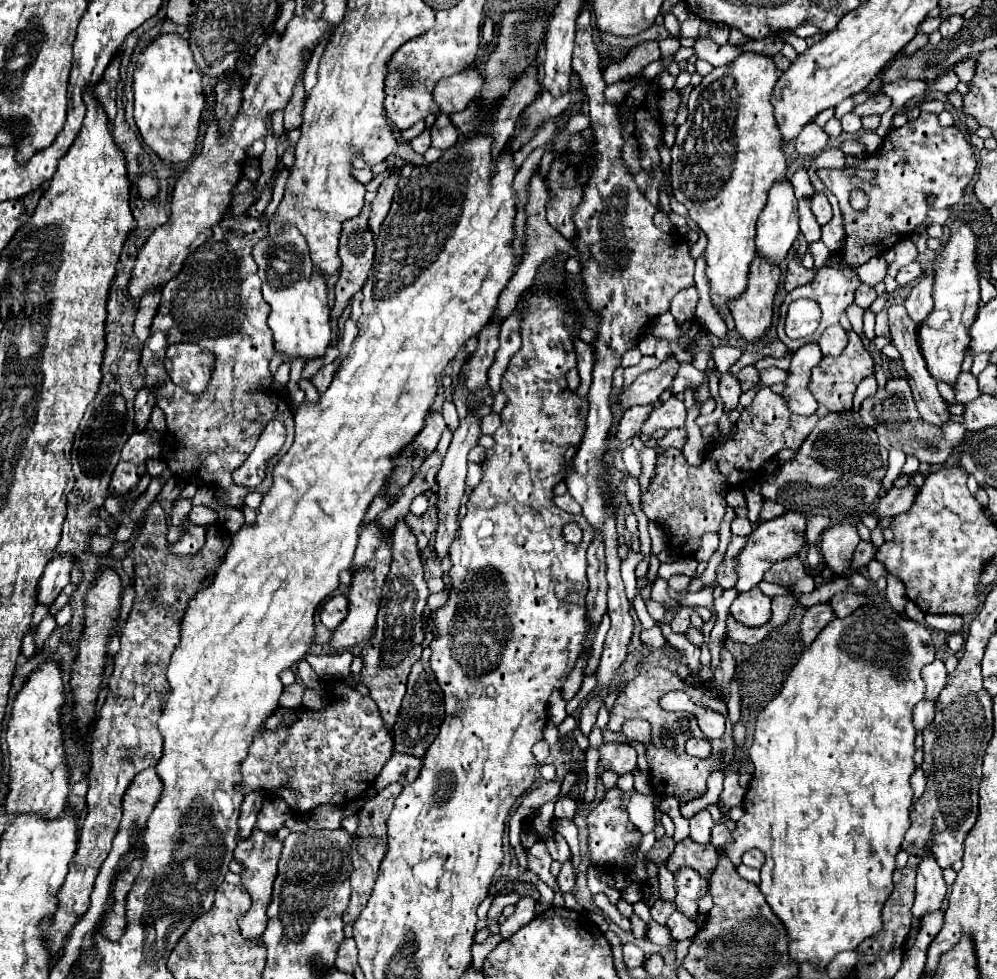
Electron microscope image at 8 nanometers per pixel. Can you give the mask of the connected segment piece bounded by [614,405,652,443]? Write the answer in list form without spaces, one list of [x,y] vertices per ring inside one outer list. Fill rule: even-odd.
[[[640,405],[640,407],[628,409],[628,411],[620,417],[614,437],[616,437],[620,443],[632,439],[632,437],[640,431],[640,427],[644,425],[644,421],[648,419],[650,411],[652,411],[652,407],[648,407],[648,405]]]

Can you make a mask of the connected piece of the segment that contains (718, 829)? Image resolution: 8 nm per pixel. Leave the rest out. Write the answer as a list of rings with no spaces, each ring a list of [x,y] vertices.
[[[716,823],[716,825],[712,827],[712,845],[722,847],[722,845],[726,845],[728,841],[732,841],[730,829],[728,829],[724,823]]]

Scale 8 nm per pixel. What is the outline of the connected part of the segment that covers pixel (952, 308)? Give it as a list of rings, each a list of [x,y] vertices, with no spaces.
[[[956,217],[950,223],[950,239],[934,261],[934,311],[920,323],[920,351],[926,367],[936,381],[954,385],[960,375],[960,365],[970,343],[968,329],[980,307],[980,277],[976,269],[976,235],[968,219]]]

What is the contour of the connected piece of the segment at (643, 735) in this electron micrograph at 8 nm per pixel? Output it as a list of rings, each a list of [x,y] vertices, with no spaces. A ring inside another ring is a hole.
[[[628,719],[628,721],[624,721],[622,733],[624,733],[628,739],[640,741],[640,743],[644,743],[644,745],[650,743],[650,723],[644,721],[644,719]]]

